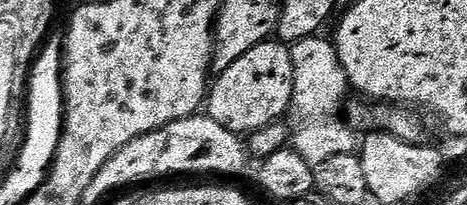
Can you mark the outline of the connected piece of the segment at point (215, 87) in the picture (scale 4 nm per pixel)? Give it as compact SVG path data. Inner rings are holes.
M266 42L247 50L235 62L216 73L207 92L207 114L219 126L238 134L251 134L263 125L276 123L293 103L293 67L288 47Z

